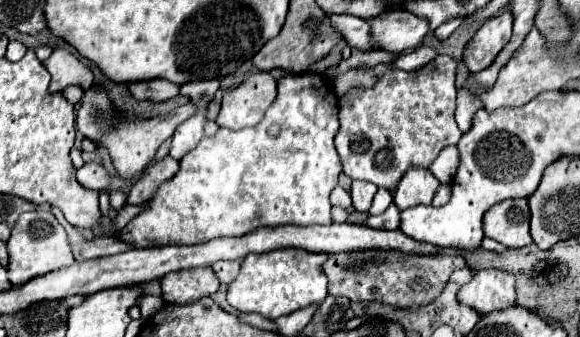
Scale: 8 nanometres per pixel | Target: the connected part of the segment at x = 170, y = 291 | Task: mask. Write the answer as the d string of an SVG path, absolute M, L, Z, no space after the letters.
M196 267L196 269L182 269L172 271L162 277L162 299L166 303L176 305L190 305L208 297L218 291L218 277L212 267Z

